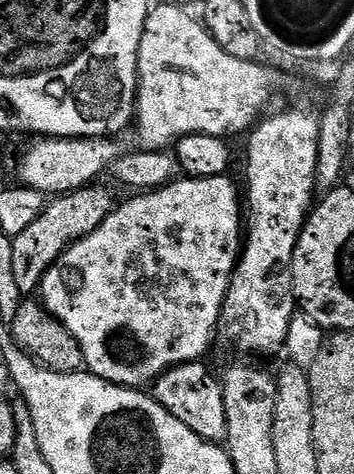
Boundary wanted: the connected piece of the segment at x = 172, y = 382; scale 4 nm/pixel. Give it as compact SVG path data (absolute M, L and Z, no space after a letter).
M193 360L187 364L177 364L176 367L170 368L154 381L152 395L155 400L162 403L164 410L180 418L180 422L184 422L188 430L195 432L207 444L221 445L227 439L222 385L219 377L217 375L214 377L210 373L206 362Z

